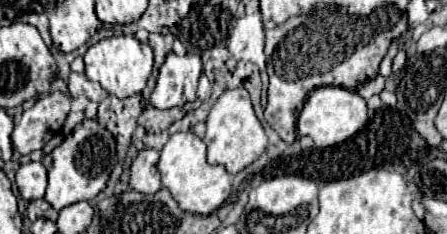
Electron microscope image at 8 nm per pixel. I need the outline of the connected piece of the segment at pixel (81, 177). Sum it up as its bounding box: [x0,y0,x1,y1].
[42,119,116,211]

